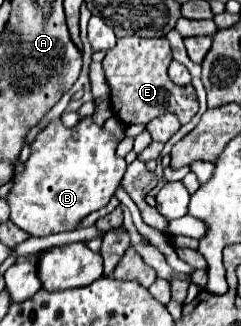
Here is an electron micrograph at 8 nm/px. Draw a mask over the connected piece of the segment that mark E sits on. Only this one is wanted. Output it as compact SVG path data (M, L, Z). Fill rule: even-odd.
M126 36L118 38L116 46L110 48L102 60L108 84L110 84L110 106L114 116L130 126L130 124L148 124L150 120L170 112L176 114L180 124L190 122L190 118L198 110L196 90L194 86L178 86L174 84L166 70L172 60L170 44L166 38L138 38Z

